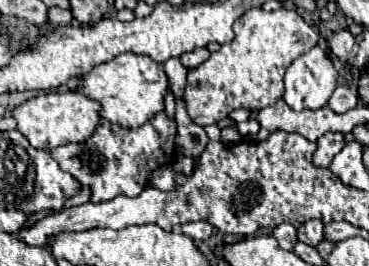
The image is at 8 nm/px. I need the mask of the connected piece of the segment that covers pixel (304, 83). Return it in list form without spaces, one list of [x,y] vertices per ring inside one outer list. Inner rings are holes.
[[[315,46],[287,68],[283,100],[293,110],[317,110],[329,102],[337,86],[339,74],[329,54]]]

